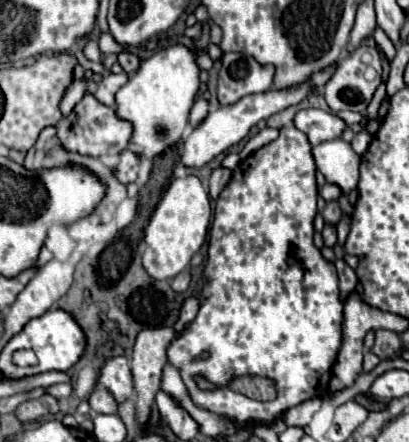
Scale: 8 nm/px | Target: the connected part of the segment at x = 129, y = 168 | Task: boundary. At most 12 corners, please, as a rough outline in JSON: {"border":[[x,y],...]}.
{"border":[[119,154],[113,166],[121,184],[135,182],[139,170],[137,154]]}

